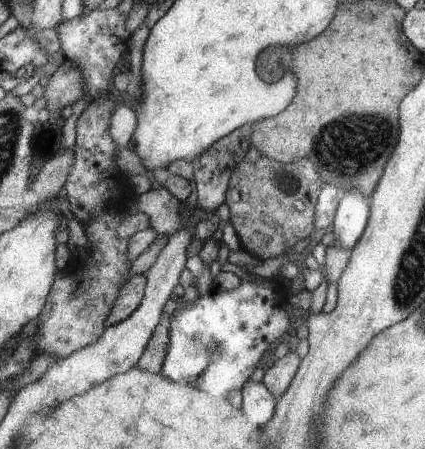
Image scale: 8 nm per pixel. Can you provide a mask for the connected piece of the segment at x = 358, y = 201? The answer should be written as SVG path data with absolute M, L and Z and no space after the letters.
M358 190L341 192L336 206L331 229L337 250L350 251L363 234L368 221L370 197Z

